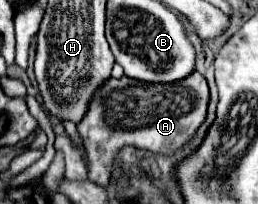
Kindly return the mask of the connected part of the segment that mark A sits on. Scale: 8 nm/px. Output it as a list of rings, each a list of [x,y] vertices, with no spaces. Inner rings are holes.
[[[198,71],[172,85],[154,85],[130,77],[110,77],[108,83],[98,87],[94,99],[90,99],[86,117],[82,117],[82,121],[76,125],[90,159],[88,179],[106,187],[114,155],[124,145],[138,145],[140,149],[148,149],[152,153],[172,153],[180,149],[202,125],[206,107],[208,83]]]

